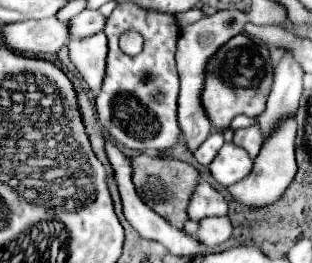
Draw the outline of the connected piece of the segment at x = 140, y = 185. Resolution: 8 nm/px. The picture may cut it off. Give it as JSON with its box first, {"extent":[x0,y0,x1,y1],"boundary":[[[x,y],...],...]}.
{"extent":[132,155,198,229],"boundary":[[[138,155],[132,159],[132,169],[134,169],[134,185],[136,185],[136,191],[140,193],[140,197],[144,199],[144,203],[154,209],[158,215],[164,215],[166,221],[170,221],[174,227],[182,229],[184,223],[188,221],[188,203],[190,203],[190,197],[192,197],[192,191],[196,189],[196,183],[198,183],[198,169],[184,163],[184,161],[178,161],[178,159],[154,159],[154,157],[148,157],[148,155]]]}

